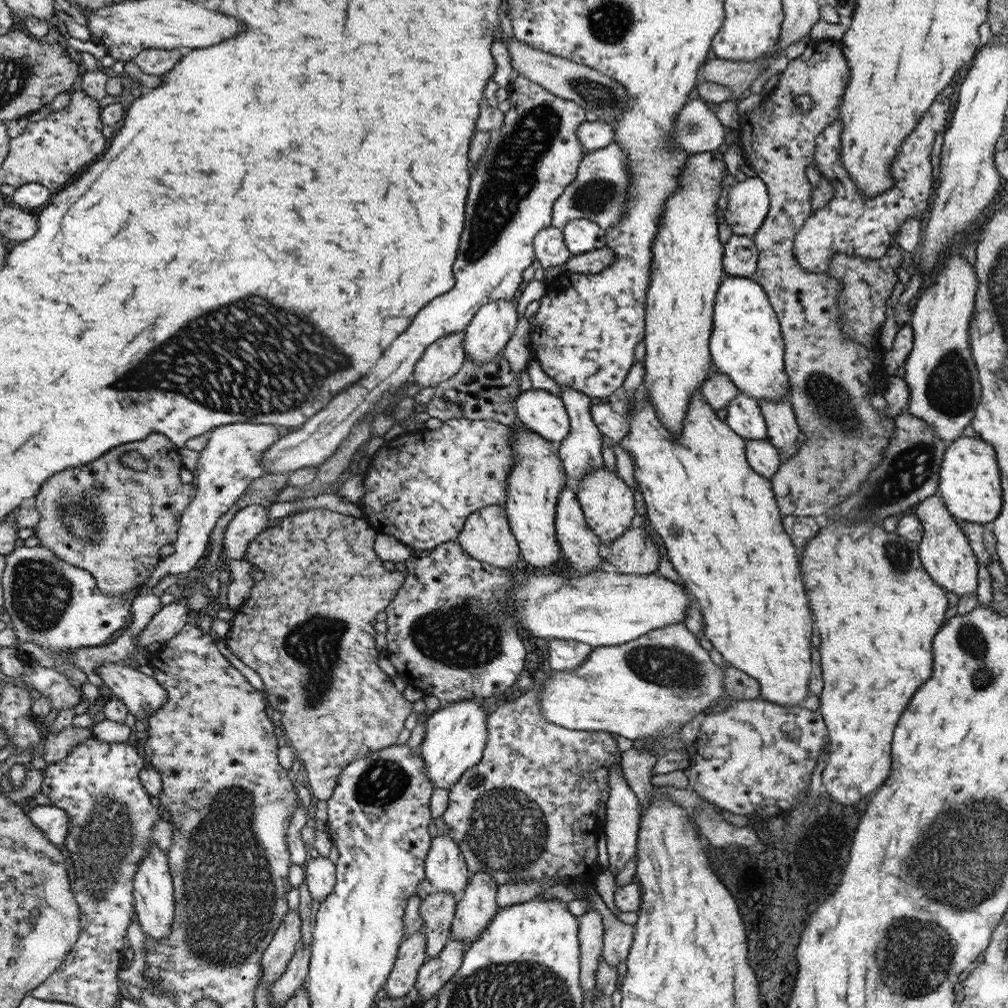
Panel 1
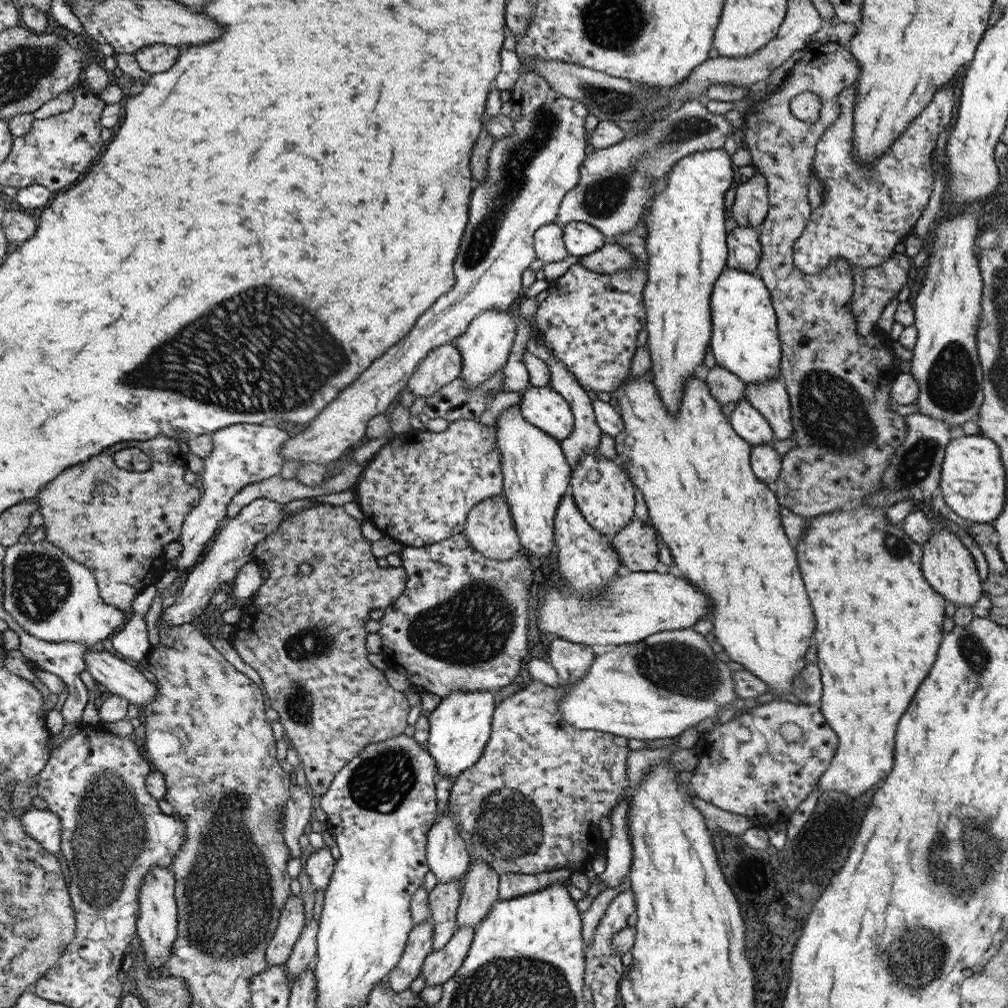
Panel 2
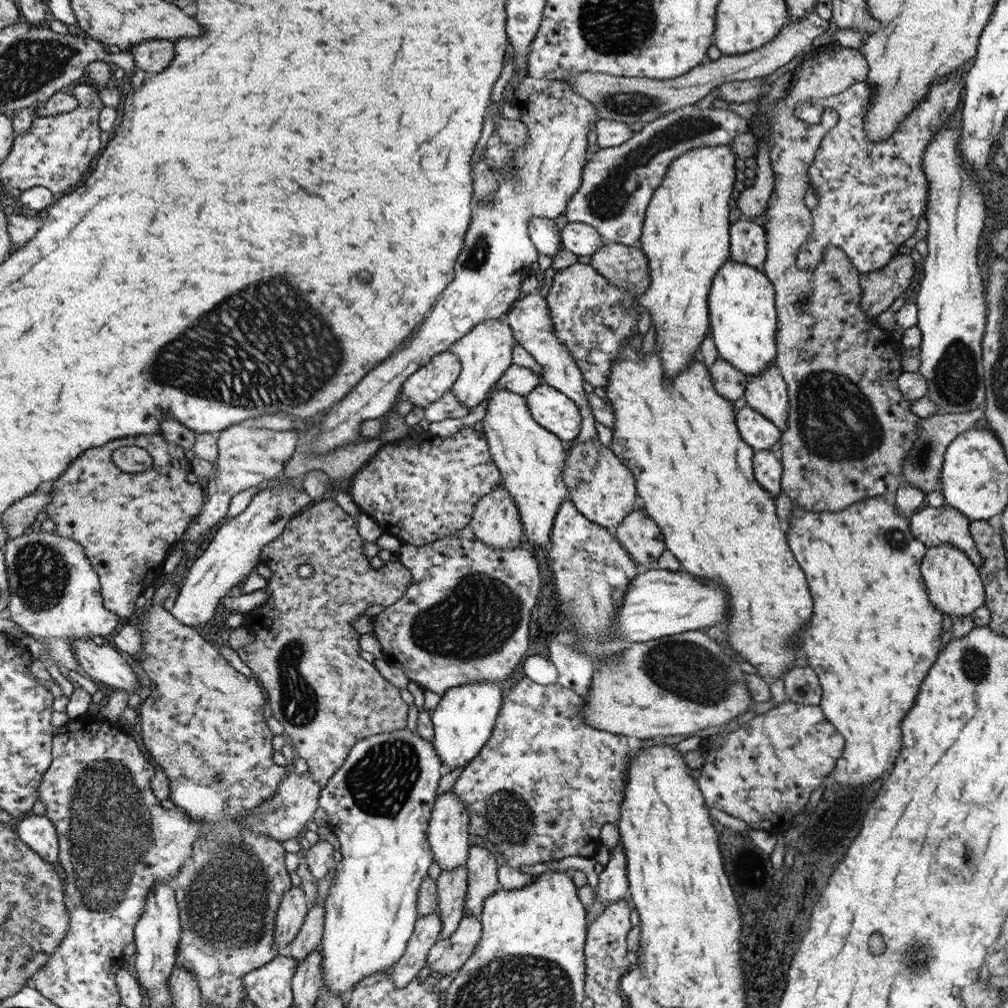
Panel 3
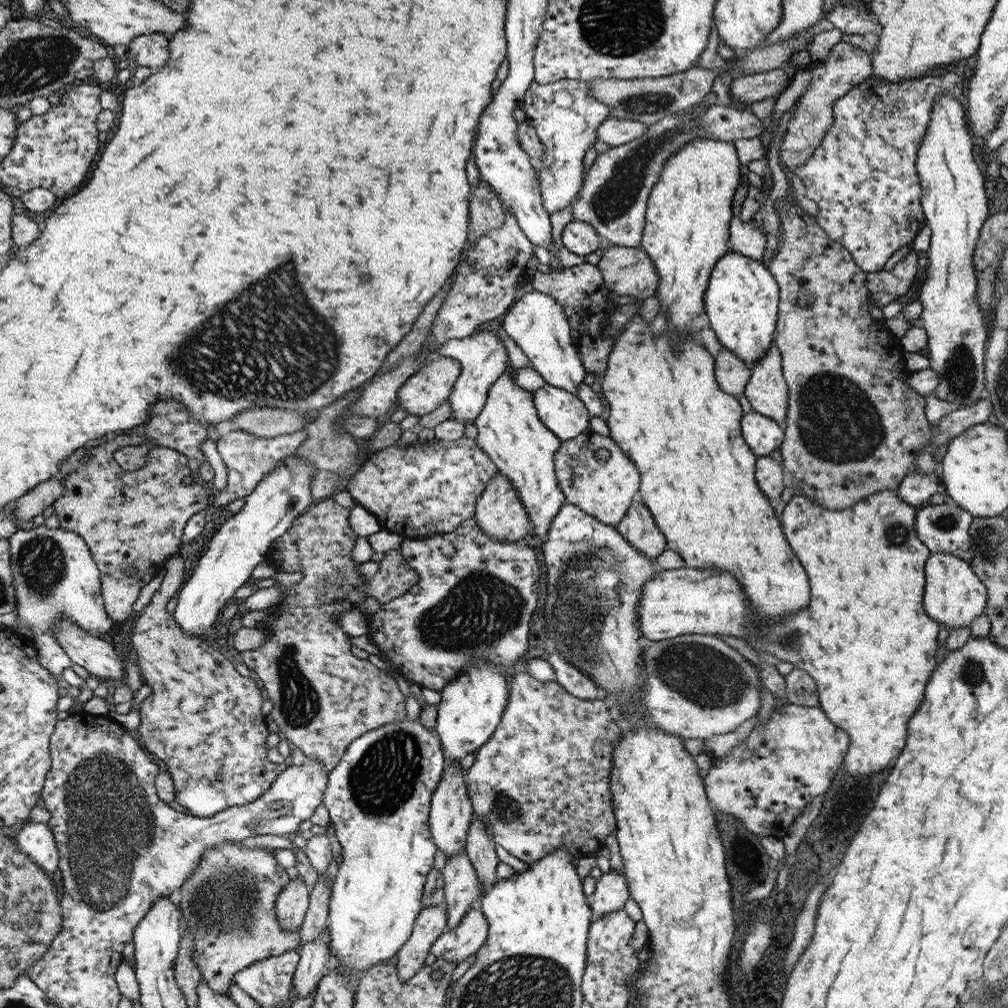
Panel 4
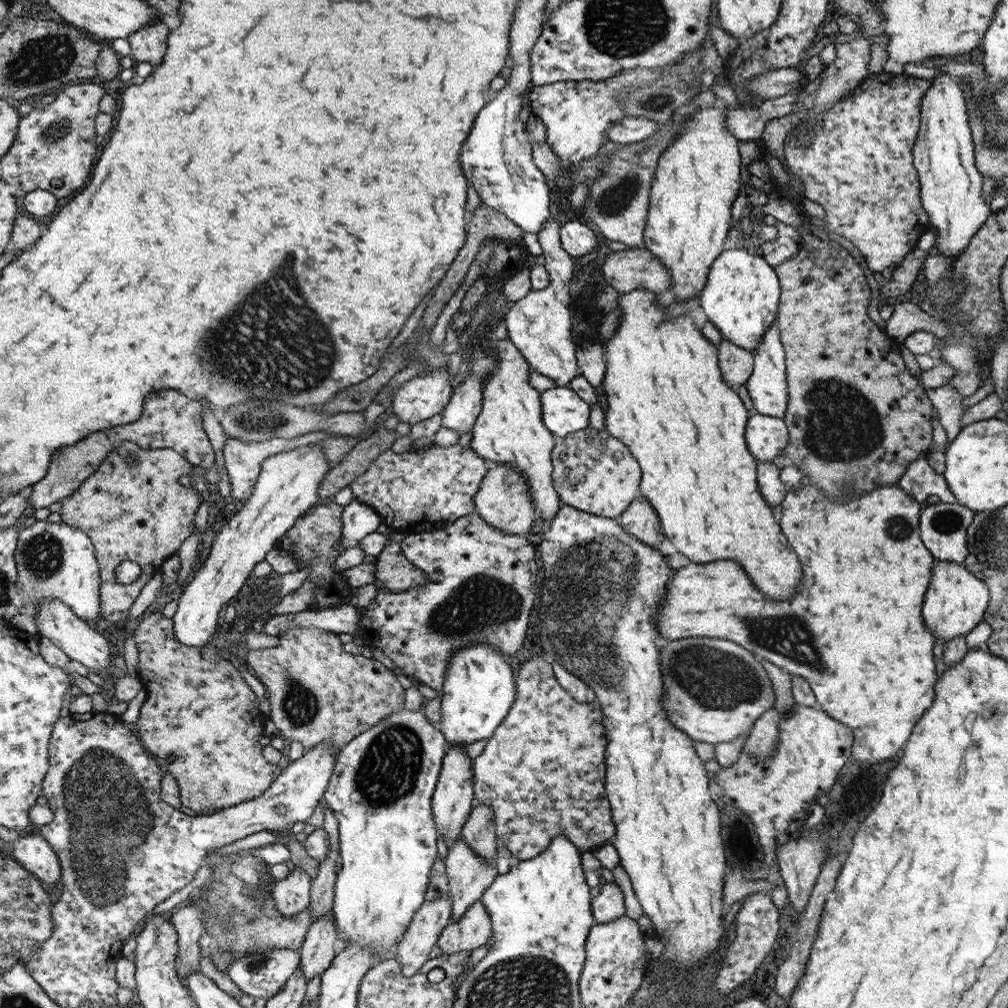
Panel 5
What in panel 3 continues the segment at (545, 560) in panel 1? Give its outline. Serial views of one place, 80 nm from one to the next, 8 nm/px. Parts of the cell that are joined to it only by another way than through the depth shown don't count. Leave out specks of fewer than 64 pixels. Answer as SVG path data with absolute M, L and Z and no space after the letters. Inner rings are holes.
M495 388L491 392L486 416L482 418L483 434L486 434L490 453L503 475L502 484L519 507L524 540L544 546L551 542L556 513L567 500L567 485L563 481L567 460L564 441L536 423L525 395L503 388Z

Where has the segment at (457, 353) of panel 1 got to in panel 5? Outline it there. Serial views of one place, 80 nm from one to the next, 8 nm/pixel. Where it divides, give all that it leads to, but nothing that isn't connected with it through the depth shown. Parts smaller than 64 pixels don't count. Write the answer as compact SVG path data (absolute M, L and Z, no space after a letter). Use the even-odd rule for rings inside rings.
M441 366L406 381L393 395L392 410L400 423L412 426L440 415L452 396L449 367Z

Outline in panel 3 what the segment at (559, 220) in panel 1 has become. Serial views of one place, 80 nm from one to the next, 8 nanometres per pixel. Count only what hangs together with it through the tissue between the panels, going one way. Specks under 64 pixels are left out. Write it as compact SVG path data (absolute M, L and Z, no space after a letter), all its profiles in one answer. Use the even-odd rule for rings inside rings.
M695 104L678 108L645 123L630 140L620 146L600 148L589 155L583 168L580 188L568 201L564 212L567 222L585 222L604 238L605 242L639 245L646 220L647 206L653 192L662 184L668 165L681 154L701 146L731 145L738 132L749 132L751 119L746 119L722 105L720 109L702 109Z

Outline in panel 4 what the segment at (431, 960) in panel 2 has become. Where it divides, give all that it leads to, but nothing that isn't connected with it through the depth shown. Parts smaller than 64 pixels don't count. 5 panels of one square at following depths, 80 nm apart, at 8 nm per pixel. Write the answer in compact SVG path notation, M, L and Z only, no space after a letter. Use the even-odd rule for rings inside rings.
M473 907L460 924L446 929L432 945L431 953L449 963L462 962L471 954L476 954L487 942L489 922L483 911Z

